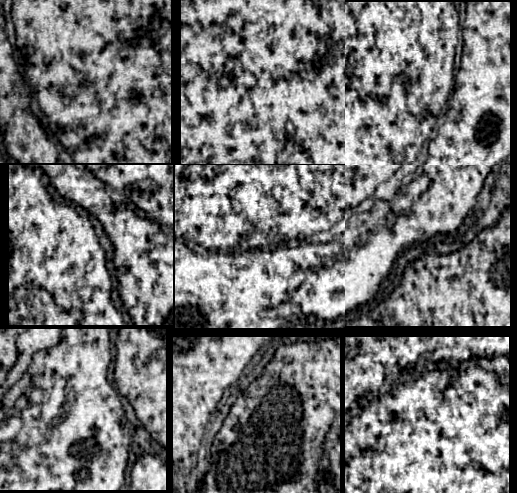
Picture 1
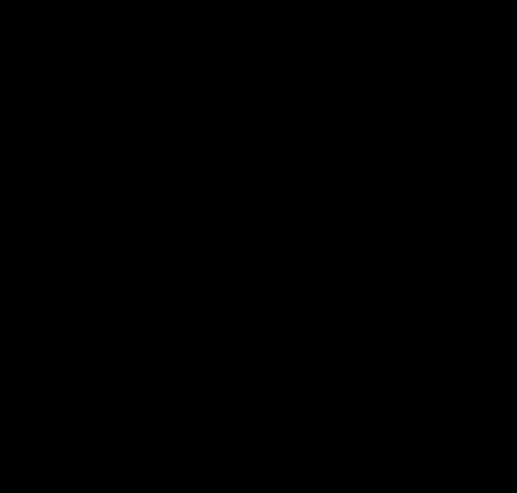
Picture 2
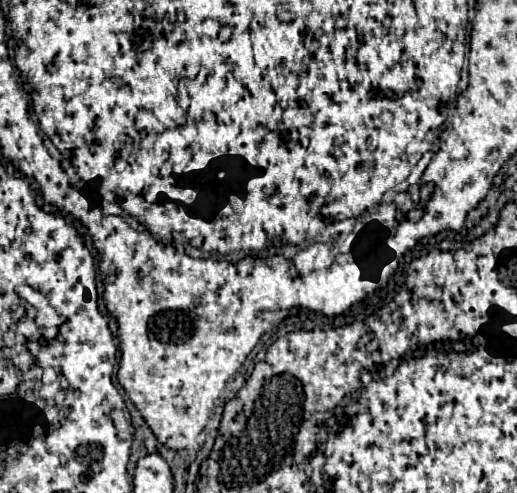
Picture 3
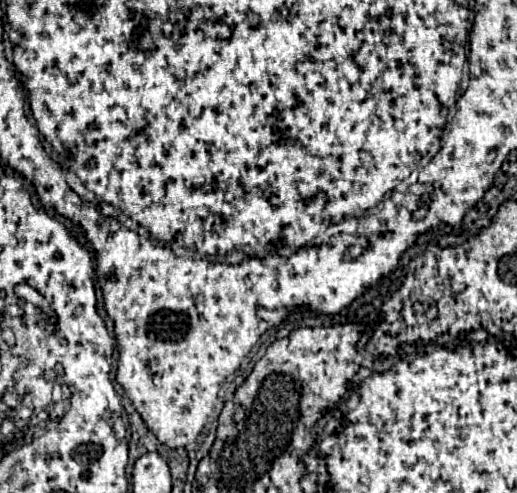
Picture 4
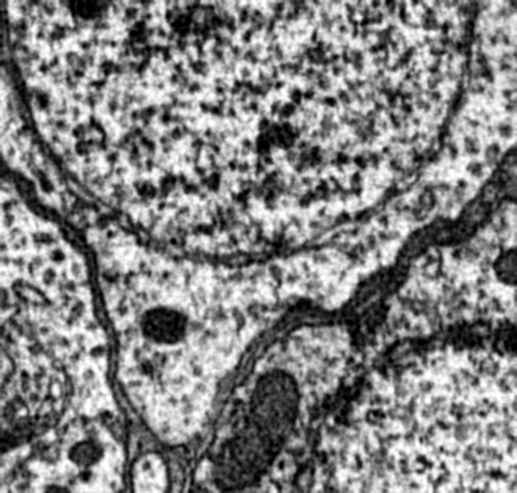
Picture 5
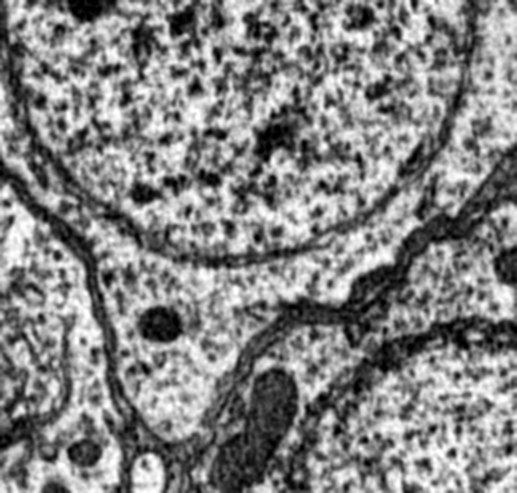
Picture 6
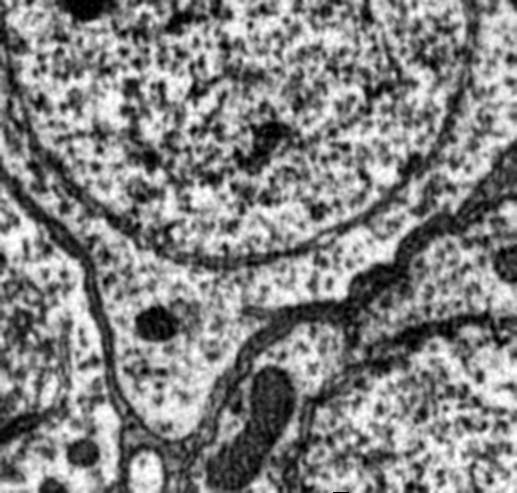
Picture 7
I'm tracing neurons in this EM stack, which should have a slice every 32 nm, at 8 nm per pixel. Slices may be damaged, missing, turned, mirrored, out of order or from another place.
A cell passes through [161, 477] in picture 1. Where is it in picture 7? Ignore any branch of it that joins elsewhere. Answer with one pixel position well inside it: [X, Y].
[146, 475]

